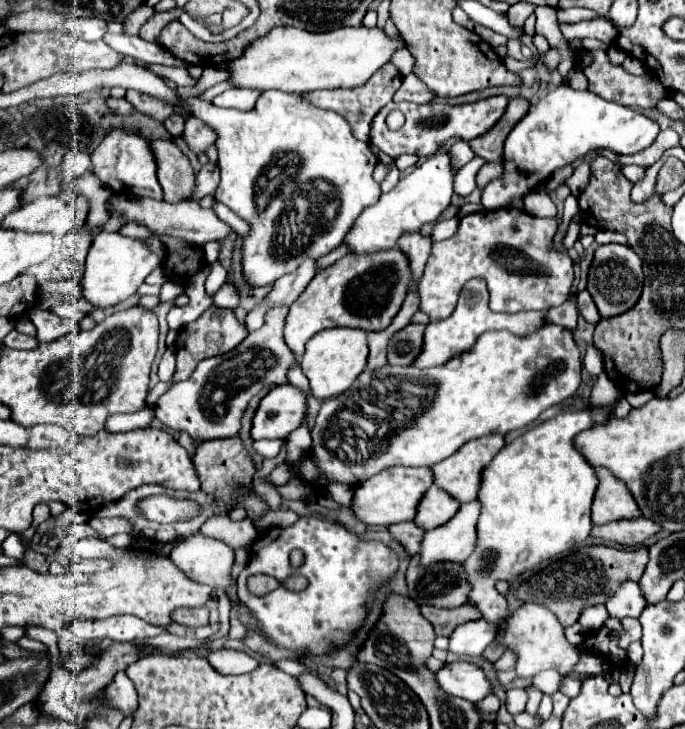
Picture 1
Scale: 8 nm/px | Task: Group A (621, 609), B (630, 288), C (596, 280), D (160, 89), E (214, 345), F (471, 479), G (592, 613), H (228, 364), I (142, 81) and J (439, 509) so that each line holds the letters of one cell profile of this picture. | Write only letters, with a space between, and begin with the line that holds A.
A
B C
D I
E
F
G
H
J

